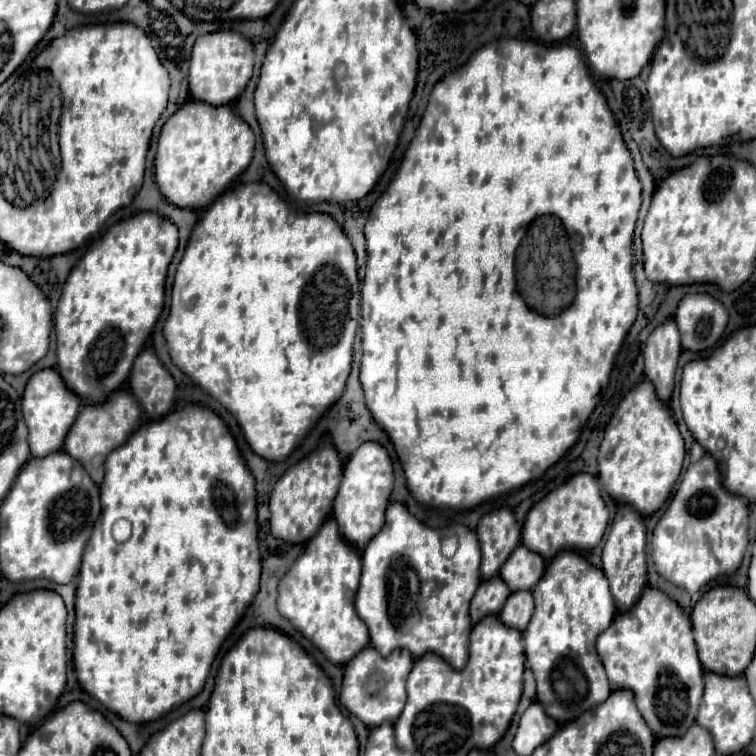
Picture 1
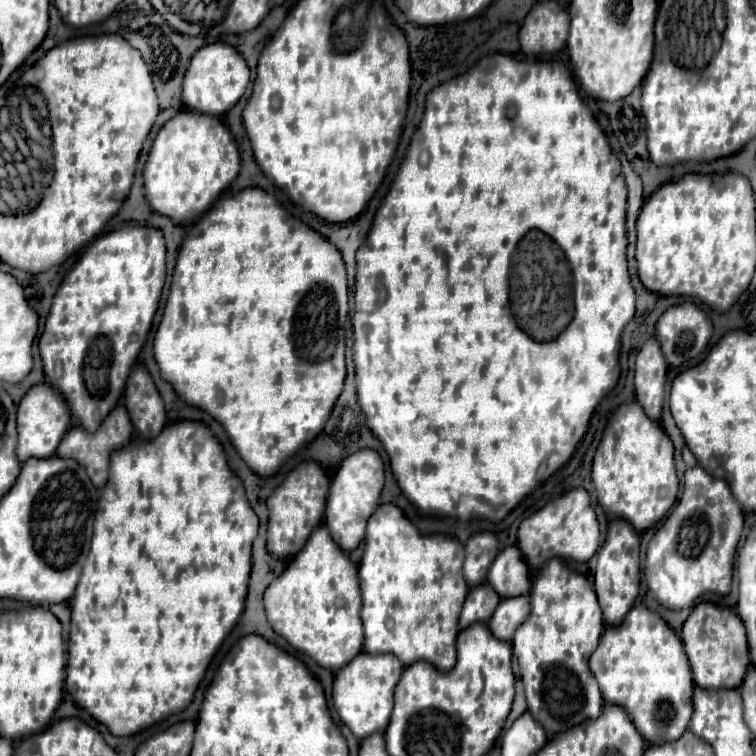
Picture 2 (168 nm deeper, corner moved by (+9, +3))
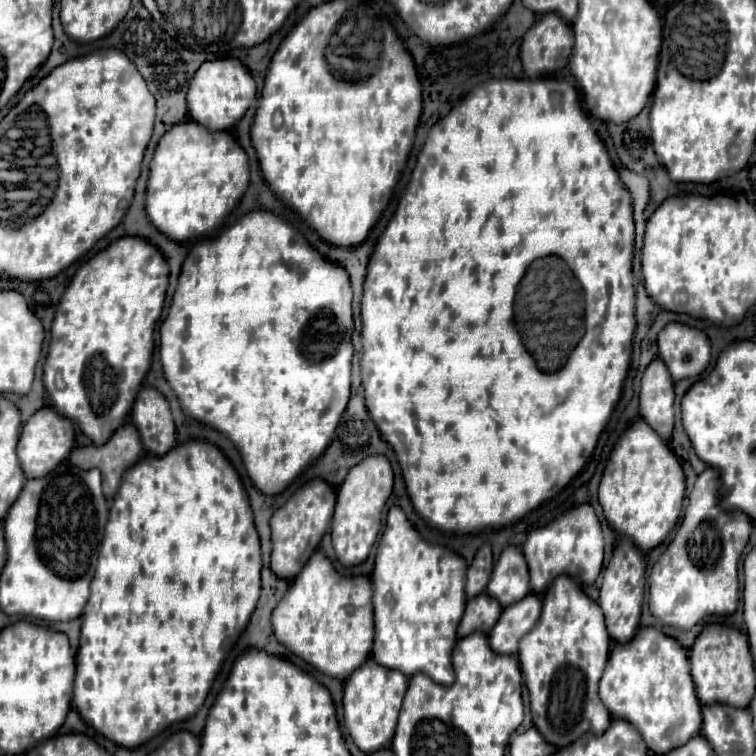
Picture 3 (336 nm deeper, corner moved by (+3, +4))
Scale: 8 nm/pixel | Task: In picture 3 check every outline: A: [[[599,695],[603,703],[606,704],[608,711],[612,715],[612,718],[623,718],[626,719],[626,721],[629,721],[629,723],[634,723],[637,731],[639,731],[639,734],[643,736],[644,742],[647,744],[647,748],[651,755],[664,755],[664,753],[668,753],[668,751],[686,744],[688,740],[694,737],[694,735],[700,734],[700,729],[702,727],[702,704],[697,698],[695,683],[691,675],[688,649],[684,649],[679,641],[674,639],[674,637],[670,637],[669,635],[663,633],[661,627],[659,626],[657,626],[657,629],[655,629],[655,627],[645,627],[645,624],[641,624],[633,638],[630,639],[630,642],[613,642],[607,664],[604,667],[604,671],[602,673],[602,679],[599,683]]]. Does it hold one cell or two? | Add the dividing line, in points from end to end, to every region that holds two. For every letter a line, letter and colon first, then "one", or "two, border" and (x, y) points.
A: one

